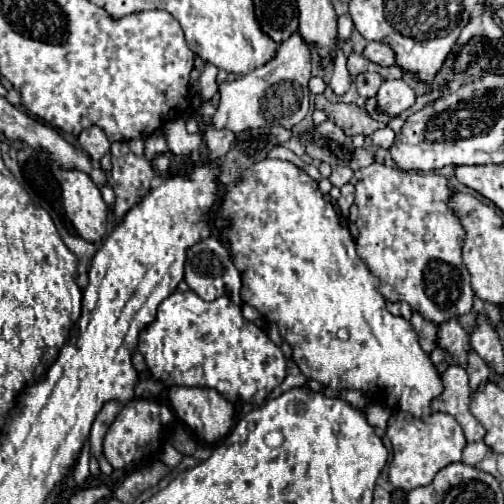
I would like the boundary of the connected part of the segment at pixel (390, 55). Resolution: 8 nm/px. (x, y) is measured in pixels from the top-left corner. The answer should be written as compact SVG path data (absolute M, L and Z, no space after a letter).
M374 41L368 43L368 45L364 47L362 55L364 55L366 59L370 59L372 63L382 65L382 67L394 65L394 51L392 51L392 47L388 47L388 45L384 45L384 43L374 43Z

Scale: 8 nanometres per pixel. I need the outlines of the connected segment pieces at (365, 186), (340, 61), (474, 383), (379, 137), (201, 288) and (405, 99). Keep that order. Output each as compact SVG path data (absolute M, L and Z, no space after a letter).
M372 163L356 171L350 183L356 187L356 205L360 211L356 221L360 231L356 251L370 273L378 277L380 293L390 301L408 303L412 311L418 311L426 321L432 323L442 323L470 313L474 291L470 287L470 273L466 267L462 267L462 245L466 233L458 217L448 209L452 189L448 187L446 179L434 173L402 171L398 167Z
M338 53L338 55L336 55L336 69L334 69L330 87L332 87L332 91L334 91L336 95L342 95L342 93L348 91L350 81L352 81L352 77L350 77L350 73L348 73L348 69L346 69L346 55L344 55L344 53Z
M468 351L468 365L466 365L466 371L468 371L468 377L470 377L470 389L476 391L478 385L482 381L494 381L494 375L490 371L490 367L480 359L480 355L476 355L476 351Z
M382 127L382 129L374 131L374 133L370 135L370 139L372 139L372 145L374 145L374 147L388 149L388 147L392 145L392 141L394 141L394 131L392 131L390 127Z
M214 235L208 239L202 239L200 243L192 245L186 251L186 279L184 281L204 301L212 301L220 295L228 295L232 299L232 303L242 303L242 299L240 299L240 273L236 271L232 259L230 259L228 247Z
M384 81L376 95L376 109L396 117L416 101L414 91L404 81Z

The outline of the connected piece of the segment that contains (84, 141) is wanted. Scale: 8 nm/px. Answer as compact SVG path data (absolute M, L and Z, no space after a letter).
M90 127L90 129L84 129L78 137L82 149L94 159L94 161L100 161L108 151L110 151L110 141L106 139L104 131L100 127Z

